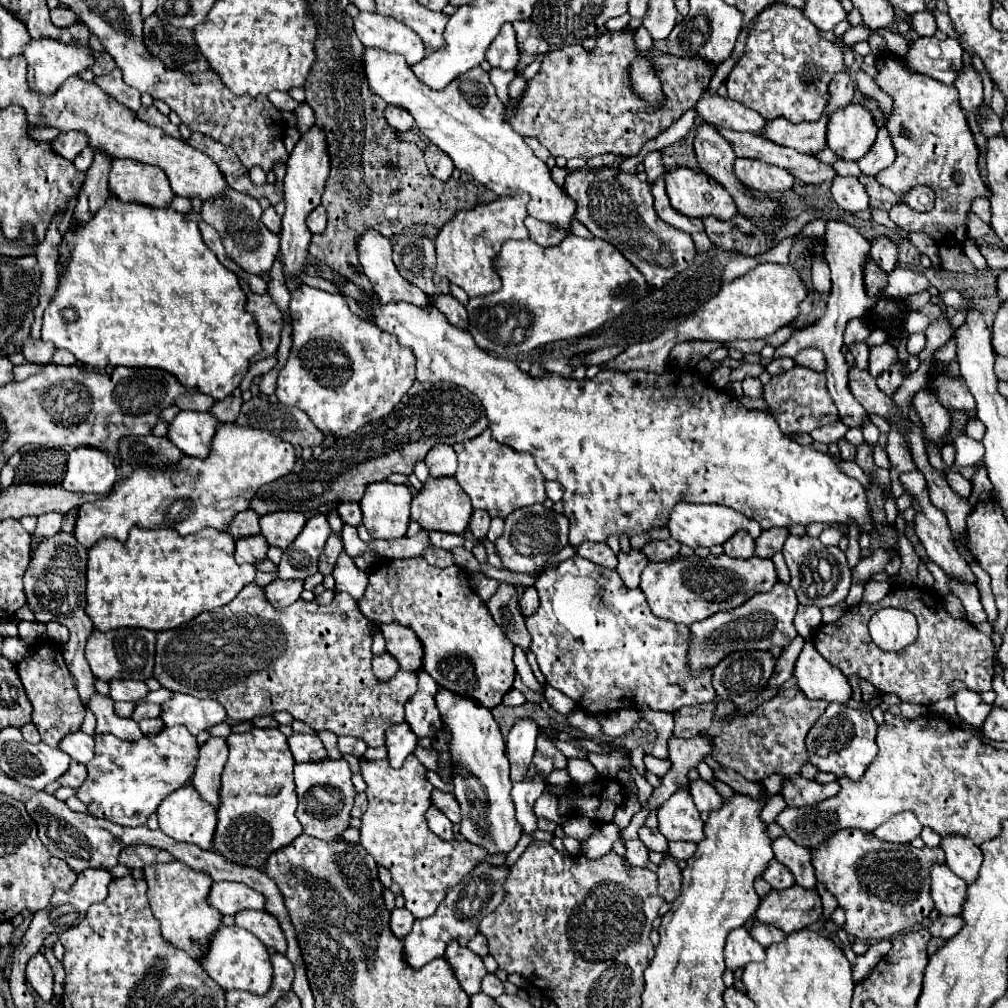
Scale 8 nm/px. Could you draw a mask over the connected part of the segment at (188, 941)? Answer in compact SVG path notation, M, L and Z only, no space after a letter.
M178 860L168 864L146 866L142 868L142 872L148 884L148 900L152 904L152 912L162 926L162 936L174 946L186 950L194 960L198 960L202 954L206 954L210 936L222 926L222 914L206 902L212 878L208 878L208 874L204 872L188 868L184 862Z

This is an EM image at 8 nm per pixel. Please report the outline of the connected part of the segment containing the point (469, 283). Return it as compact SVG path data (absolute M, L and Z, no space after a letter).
M528 196L498 198L488 204L478 204L470 210L456 212L436 236L436 272L434 282L448 278L452 284L458 284L468 292L470 298L484 296L500 290L500 276L492 270L492 260L500 252L502 242L506 240L526 240L528 230L524 218L528 216L526 204Z

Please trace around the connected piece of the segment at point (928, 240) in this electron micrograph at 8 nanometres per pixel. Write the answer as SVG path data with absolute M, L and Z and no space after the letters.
M913 232L909 233L908 240L917 247L919 252L929 257L934 268L941 268L941 259L938 255L939 247L930 236L922 232Z

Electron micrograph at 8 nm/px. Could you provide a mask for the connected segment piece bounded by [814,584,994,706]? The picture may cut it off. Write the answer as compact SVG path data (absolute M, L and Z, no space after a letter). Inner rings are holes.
M896 584L888 596L876 604L860 602L850 606L840 620L832 624L822 624L814 636L814 648L836 668L842 670L846 678L856 676L858 680L868 680L882 694L896 694L902 702L930 706L938 700L952 696L950 682L960 680L974 692L992 690L992 638L978 632L970 622L952 618L944 610L944 598L928 588ZM880 608L900 608L920 614L920 636L898 652L884 652L876 648L868 634L868 620Z

